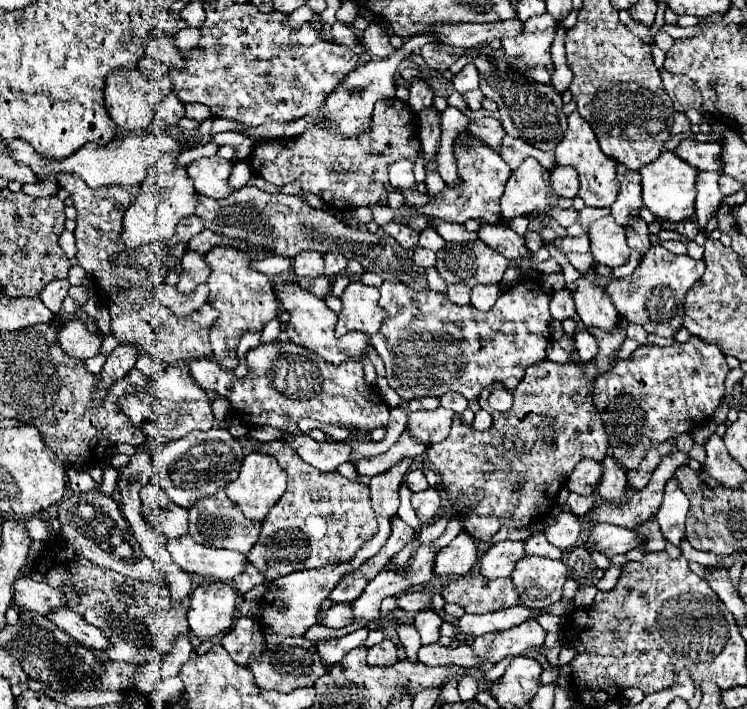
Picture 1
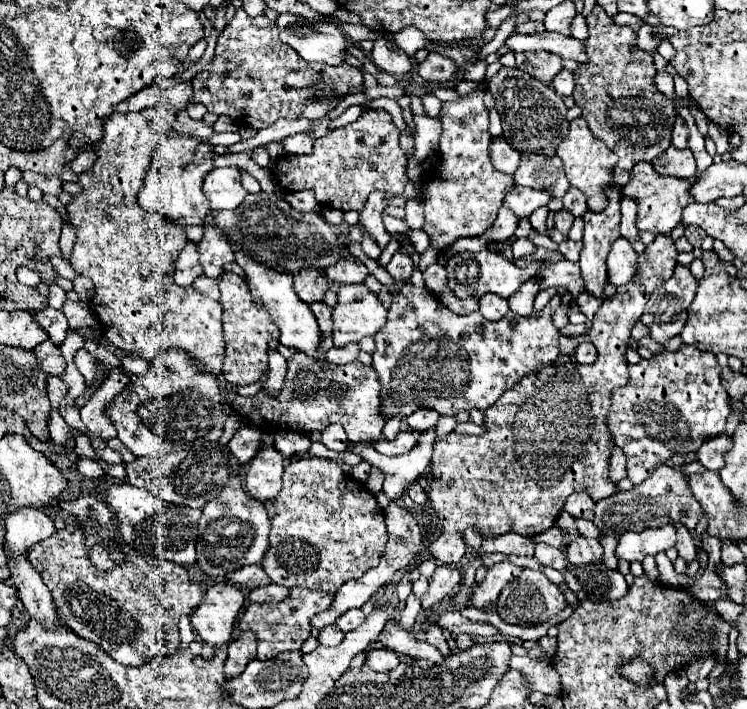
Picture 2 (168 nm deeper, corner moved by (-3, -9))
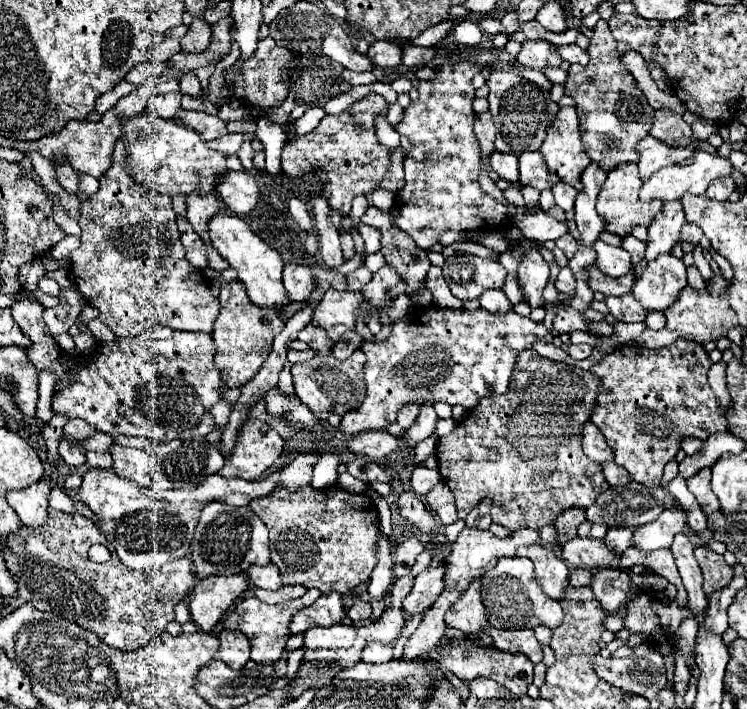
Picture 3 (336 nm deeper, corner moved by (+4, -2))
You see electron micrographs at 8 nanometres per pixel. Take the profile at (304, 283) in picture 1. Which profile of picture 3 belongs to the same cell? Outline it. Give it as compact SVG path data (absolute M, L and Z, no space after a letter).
M311 322L299 332L299 340L307 342L313 350L319 350L321 354L329 354L331 346L333 346L333 342L329 340L329 336L325 336L325 330L323 328L317 328Z

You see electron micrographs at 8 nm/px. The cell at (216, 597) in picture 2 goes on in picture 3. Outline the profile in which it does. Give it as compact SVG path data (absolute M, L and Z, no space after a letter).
M245 574L233 576L207 576L189 594L189 612L191 620L203 630L211 632L221 620L231 602L245 592L249 586Z

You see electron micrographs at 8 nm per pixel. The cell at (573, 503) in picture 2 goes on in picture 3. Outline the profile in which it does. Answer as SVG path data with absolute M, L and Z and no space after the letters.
M567 508L565 512L561 512L561 516L557 516L555 526L559 532L559 546L563 546L573 536L577 536L577 526L581 522L585 522L585 510L583 508Z

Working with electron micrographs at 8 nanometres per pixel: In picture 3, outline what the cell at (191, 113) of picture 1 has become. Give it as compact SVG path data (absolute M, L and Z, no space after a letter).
M185 74L179 82L179 88L183 94L189 94L191 98L199 98L201 96L201 84L197 80L195 74Z

